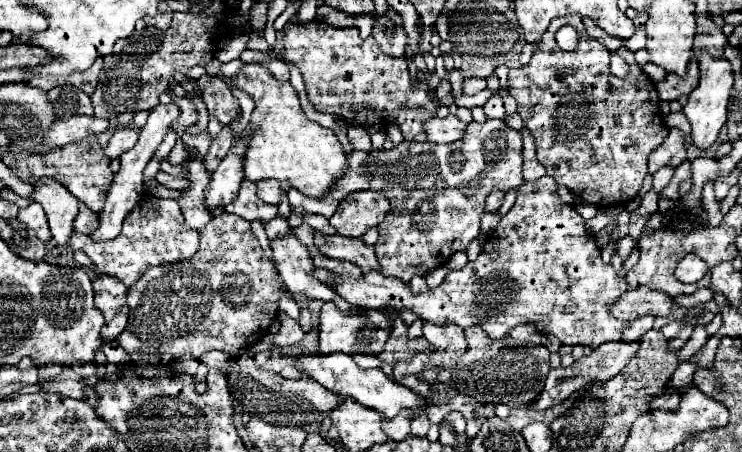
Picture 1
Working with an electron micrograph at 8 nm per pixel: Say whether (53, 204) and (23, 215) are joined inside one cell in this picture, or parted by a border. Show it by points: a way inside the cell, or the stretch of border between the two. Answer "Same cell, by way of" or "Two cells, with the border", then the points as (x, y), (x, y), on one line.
Two cells, with the border (31, 201), (39, 202), (42, 205), (42, 208), (44, 208), (44, 212), (47, 216), (47, 221), (49, 224), (49, 229), (51, 230), (51, 242)

